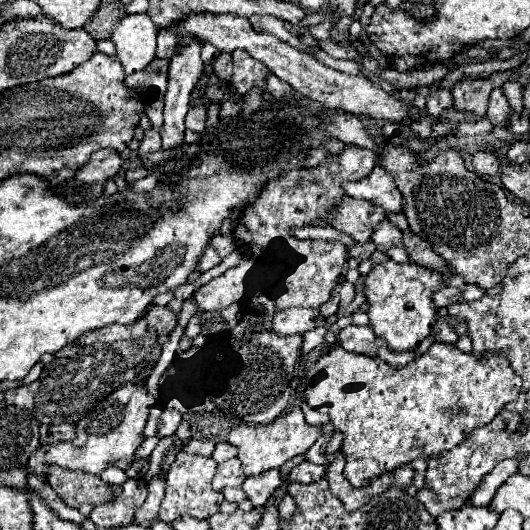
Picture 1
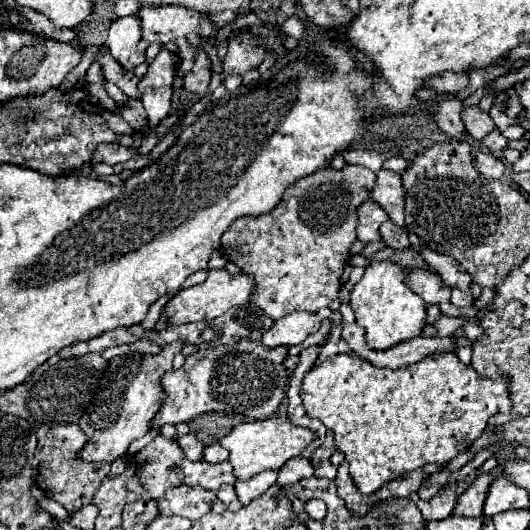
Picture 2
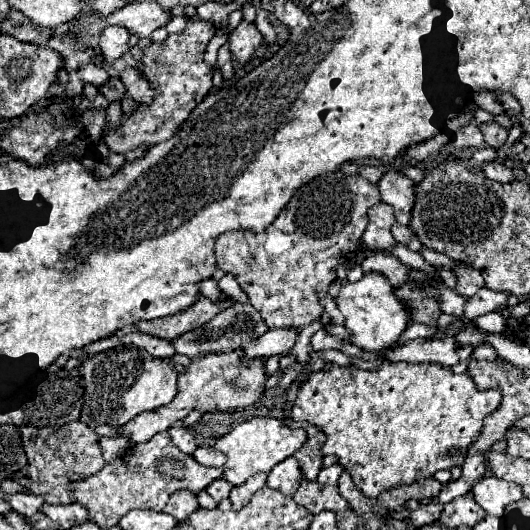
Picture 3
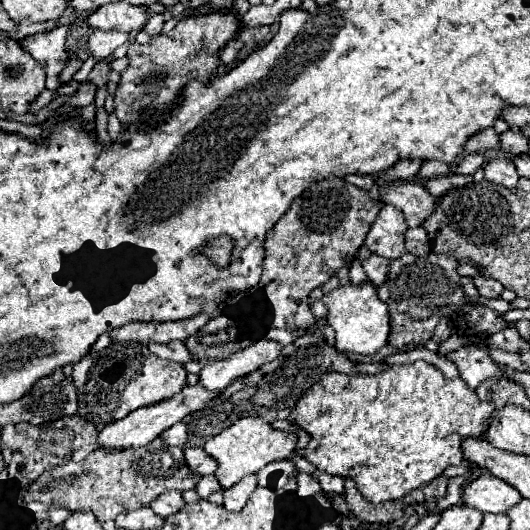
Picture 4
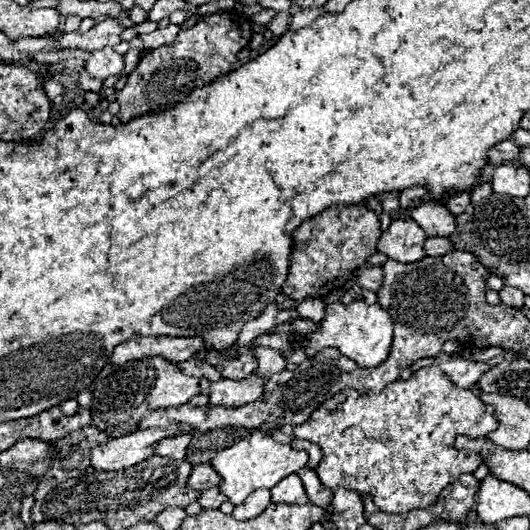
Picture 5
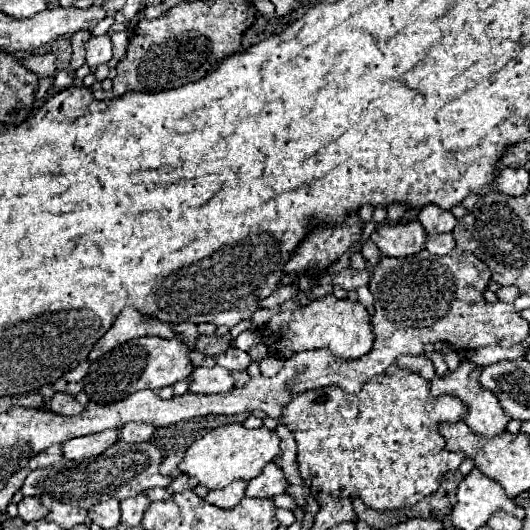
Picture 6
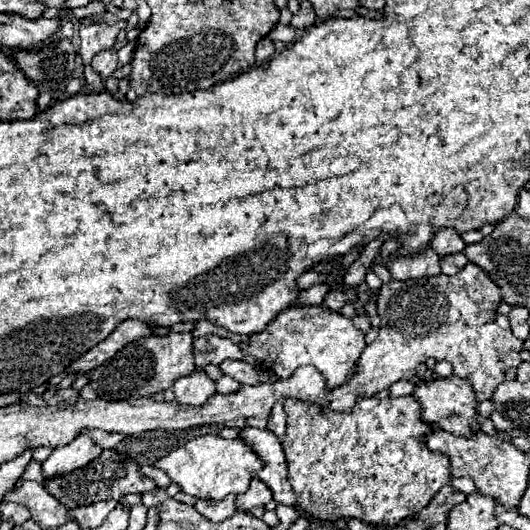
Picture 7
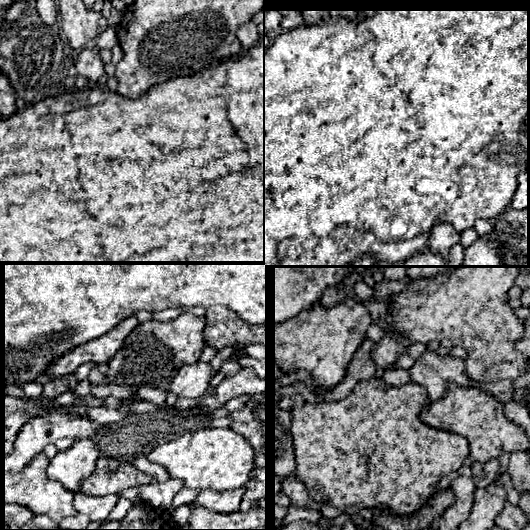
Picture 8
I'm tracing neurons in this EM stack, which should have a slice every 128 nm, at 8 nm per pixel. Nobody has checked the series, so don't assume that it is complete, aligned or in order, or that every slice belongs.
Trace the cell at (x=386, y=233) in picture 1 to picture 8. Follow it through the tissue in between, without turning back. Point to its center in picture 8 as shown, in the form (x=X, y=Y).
(x=456, y=254)

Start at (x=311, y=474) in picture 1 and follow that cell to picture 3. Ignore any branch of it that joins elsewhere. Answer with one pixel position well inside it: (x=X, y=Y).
(x=287, y=478)

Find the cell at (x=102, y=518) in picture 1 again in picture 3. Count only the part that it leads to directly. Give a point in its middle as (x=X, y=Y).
(x=67, y=516)

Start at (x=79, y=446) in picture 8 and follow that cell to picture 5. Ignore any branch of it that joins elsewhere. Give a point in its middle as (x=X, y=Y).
(x=121, y=453)

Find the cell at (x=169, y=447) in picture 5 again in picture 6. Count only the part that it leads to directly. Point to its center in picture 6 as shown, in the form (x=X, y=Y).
(x=131, y=432)

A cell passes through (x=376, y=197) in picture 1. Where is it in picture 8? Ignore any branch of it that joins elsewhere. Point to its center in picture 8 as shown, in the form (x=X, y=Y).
(x=443, y=236)

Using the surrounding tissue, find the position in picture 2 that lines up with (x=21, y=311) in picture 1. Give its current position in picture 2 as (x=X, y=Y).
(x=21, y=311)

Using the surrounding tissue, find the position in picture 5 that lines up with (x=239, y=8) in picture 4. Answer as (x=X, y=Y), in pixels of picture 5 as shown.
(x=241, y=21)

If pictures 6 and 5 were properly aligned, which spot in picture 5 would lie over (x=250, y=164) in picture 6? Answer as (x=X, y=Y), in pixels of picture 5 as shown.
(x=257, y=176)

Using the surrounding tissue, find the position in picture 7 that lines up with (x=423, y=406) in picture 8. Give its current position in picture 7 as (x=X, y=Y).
(x=412, y=421)

